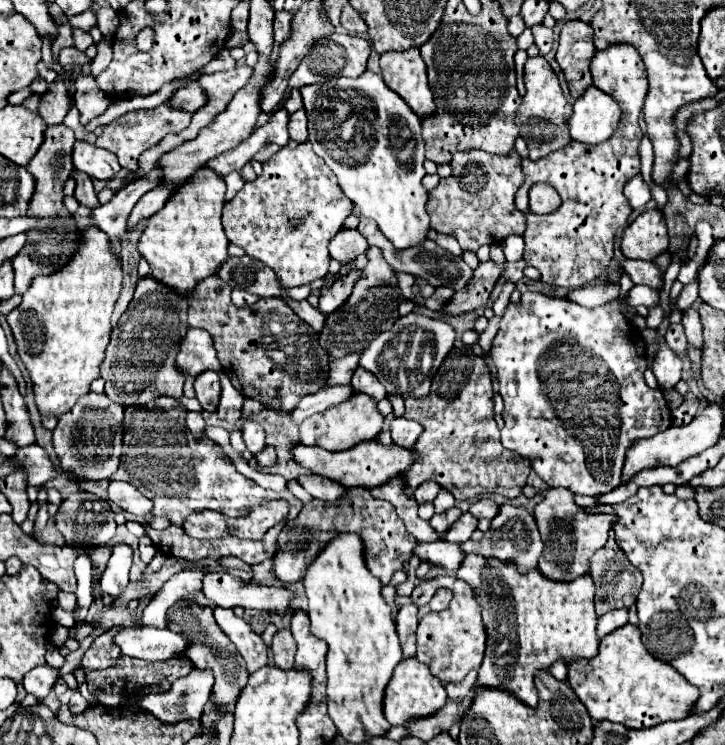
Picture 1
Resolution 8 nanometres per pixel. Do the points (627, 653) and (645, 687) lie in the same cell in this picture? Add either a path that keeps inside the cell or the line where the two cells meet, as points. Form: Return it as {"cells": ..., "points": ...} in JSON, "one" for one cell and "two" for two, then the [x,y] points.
{"cells":"one","points":[[644,687]]}

